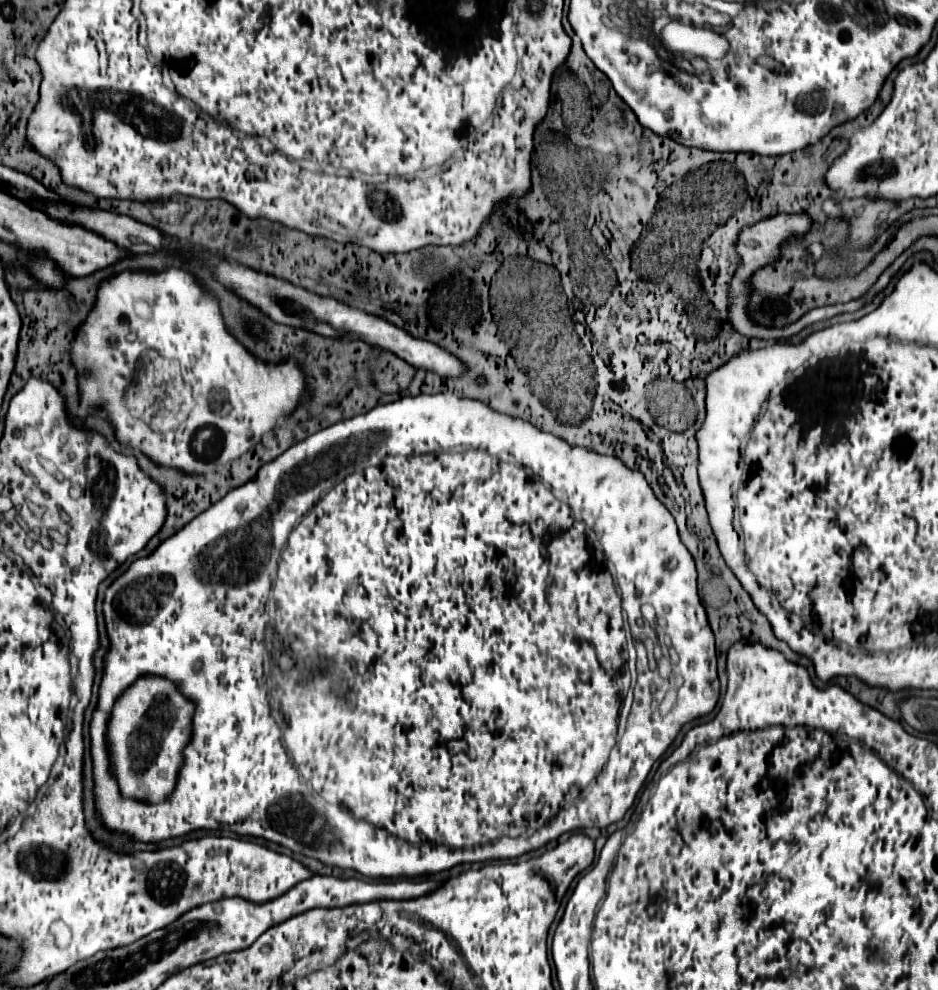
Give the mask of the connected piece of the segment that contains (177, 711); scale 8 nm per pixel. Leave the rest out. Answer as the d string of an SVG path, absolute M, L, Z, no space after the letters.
M140 678L116 702L108 726L112 750L112 768L124 796L148 798L160 802L172 790L180 750L188 744L188 722L192 720L192 702L184 702L164 678Z

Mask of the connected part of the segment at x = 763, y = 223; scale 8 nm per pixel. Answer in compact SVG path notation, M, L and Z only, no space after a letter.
M776 214L770 218L762 218L752 226L744 226L738 232L736 254L738 266L746 264L772 264L778 258L778 246L784 242L790 232L804 234L810 228L810 218Z

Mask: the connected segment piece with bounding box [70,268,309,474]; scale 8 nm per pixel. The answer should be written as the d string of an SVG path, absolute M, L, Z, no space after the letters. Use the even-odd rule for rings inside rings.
M176 268L160 276L122 272L104 282L98 290L94 310L72 342L70 356L74 366L82 372L80 404L104 404L108 418L116 426L118 440L138 448L154 462L184 472L208 474L216 466L232 462L238 454L244 454L250 446L260 442L262 434L272 430L278 416L290 414L300 398L309 396L304 369L295 356L282 366L266 366L252 358L252 354L226 332L216 300L196 284L190 272ZM140 300L152 306L152 322L136 314L134 304ZM144 350L156 350L164 358L180 364L182 378L192 386L194 408L174 430L156 432L144 420L134 418L128 406L124 406L126 388L134 378L136 364Z

